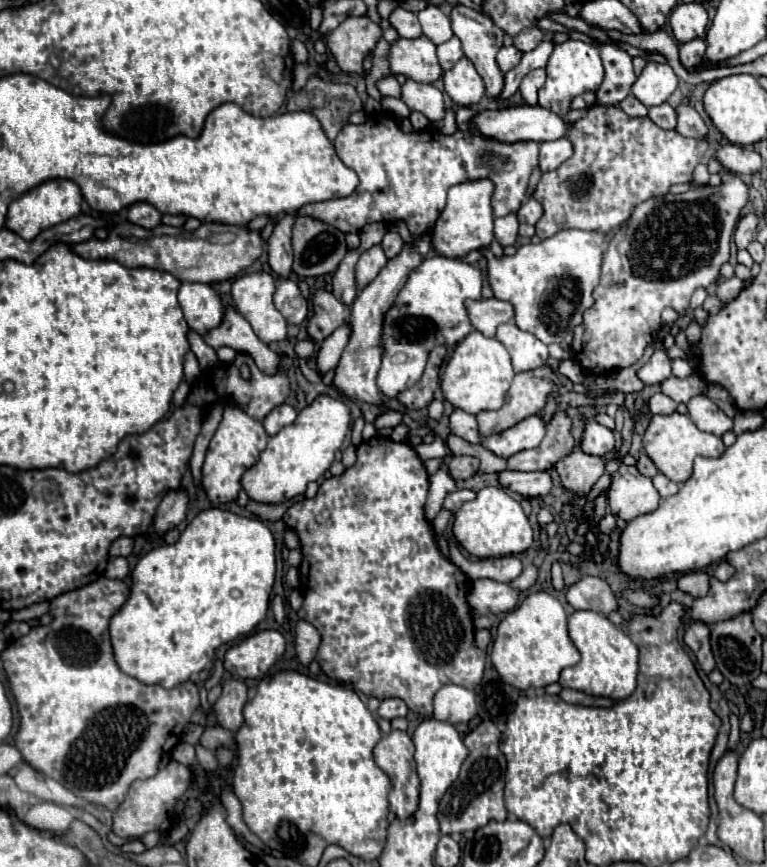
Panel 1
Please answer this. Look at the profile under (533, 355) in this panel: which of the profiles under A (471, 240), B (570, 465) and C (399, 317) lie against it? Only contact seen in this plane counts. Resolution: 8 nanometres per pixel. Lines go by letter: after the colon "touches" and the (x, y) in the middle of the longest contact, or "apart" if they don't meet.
A: apart
B: apart
C: apart

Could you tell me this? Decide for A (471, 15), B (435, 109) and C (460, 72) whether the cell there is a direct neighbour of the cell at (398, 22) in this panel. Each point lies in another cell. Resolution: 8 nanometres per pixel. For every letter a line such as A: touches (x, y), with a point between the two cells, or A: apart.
A: apart
B: apart
C: apart

